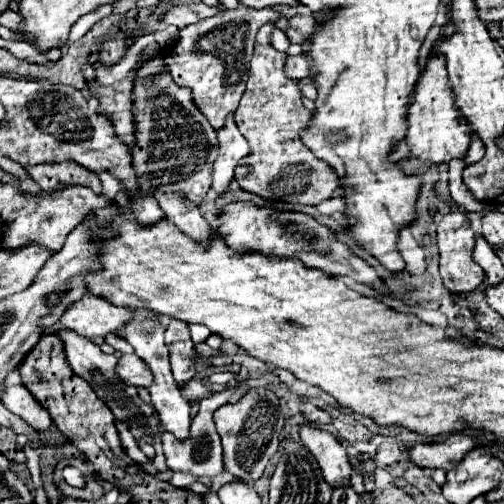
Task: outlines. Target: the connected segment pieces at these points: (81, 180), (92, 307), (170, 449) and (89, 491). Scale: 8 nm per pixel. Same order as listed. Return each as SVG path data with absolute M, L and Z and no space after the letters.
M73 161L33 165L33 167L27 167L27 173L41 187L41 191L55 191L65 185L85 185L91 191L101 193L99 175Z
M87 293L83 299L69 305L69 309L63 313L59 325L67 327L67 329L71 329L71 331L75 331L75 333L79 333L79 335L83 335L87 339L95 339L95 337L105 337L107 333L121 331L131 319L133 319L133 309L117 307L117 305L109 303L107 299L103 299L103 297Z
M221 391L221 393L213 393L205 399L201 399L199 413L191 419L191 429L189 429L187 439L177 439L177 437L173 437L173 433L163 433L163 437L161 437L163 453L167 457L167 467L171 471L189 473L197 479L209 479L209 481L213 481L217 475L221 475L225 471L223 447L221 447L221 437L219 437L215 423L213 423L213 411L217 407L225 405L229 401L229 397L231 397L231 391Z
M61 461L61 463L57 465L57 469L55 469L55 479L53 479L55 485L59 487L59 491L61 491L63 495L69 495L69 497L73 497L73 499L87 499L87 501L95 501L95 499L99 499L99 497L103 495L103 487L101 487L99 479L93 479L93 477L85 477L87 483L85 483L85 487L81 487L81 489L67 485L65 479L61 477L61 469L63 469L65 465L67 465L67 461Z

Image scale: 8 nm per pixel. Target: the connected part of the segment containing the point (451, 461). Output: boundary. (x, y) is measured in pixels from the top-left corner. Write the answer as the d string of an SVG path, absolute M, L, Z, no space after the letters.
M453 433L441 443L415 443L409 447L409 457L419 467L441 467L445 471L455 469L465 453L475 447L475 439L463 433Z

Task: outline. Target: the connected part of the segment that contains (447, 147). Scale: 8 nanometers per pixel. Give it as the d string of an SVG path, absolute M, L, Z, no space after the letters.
M431 51L429 63L427 63L427 67L417 83L415 101L409 107L405 143L417 161L439 165L439 163L445 163L449 159L463 159L467 149L469 149L469 141L471 141L469 127L461 123L453 93L451 93L449 83L447 83L445 59L439 59L437 53Z

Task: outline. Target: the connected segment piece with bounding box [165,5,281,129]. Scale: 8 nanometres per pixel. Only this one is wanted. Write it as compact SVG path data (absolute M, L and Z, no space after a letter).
M241 5L233 11L221 11L215 17L181 29L179 39L173 45L165 47L165 59L175 83L193 91L197 107L205 113L215 129L219 129L225 117L239 105L239 99L245 91L249 61L253 55L253 43L259 27L269 21L277 21L279 17L281 13L273 11L271 7L251 9Z

